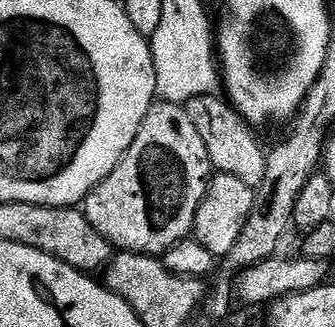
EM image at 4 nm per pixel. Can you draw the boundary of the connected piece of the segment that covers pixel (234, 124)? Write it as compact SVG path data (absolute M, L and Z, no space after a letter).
M194 95L190 102L185 102L184 108L188 119L192 119L192 123L196 123L196 131L200 131L200 139L204 139L204 147L208 147L208 159L211 166L218 173L227 173L236 179L240 179L240 183L244 183L248 188L257 190L261 185L264 175L266 174L266 158L267 150L262 150L262 145L258 142L258 137L253 133L251 122L247 121L242 115L236 112L229 100L218 97L198 97L202 95Z

